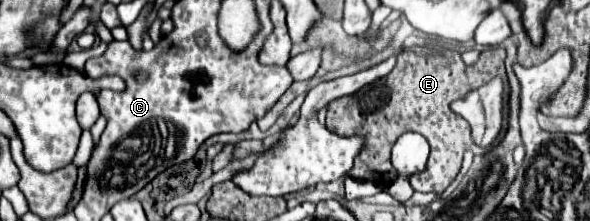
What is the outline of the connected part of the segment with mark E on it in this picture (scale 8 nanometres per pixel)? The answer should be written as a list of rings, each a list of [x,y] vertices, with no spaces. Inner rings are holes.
[[[434,47],[434,49],[438,51],[438,55],[428,55],[428,57],[416,55],[412,51],[398,53],[396,67],[386,77],[370,83],[368,87],[362,87],[356,95],[334,99],[328,105],[326,127],[332,133],[342,137],[352,137],[352,135],[364,137],[364,145],[354,159],[352,171],[348,171],[346,177],[364,179],[380,185],[388,185],[390,181],[394,181],[396,171],[390,163],[390,149],[396,143],[396,139],[406,131],[416,131],[424,135],[430,143],[430,159],[428,159],[426,171],[414,175],[410,181],[412,189],[420,193],[430,193],[430,191],[442,193],[460,171],[464,151],[466,149],[472,149],[474,153],[482,151],[476,145],[482,147],[484,109],[478,97],[478,91],[472,91],[472,89],[482,87],[484,83],[488,83],[498,75],[506,77],[504,73],[506,51],[502,47],[486,49],[480,53],[478,63],[468,67],[460,59],[458,51],[450,51],[442,47]],[[470,127],[472,127],[472,137],[470,137]],[[376,173],[382,173],[382,175],[376,175]]]

